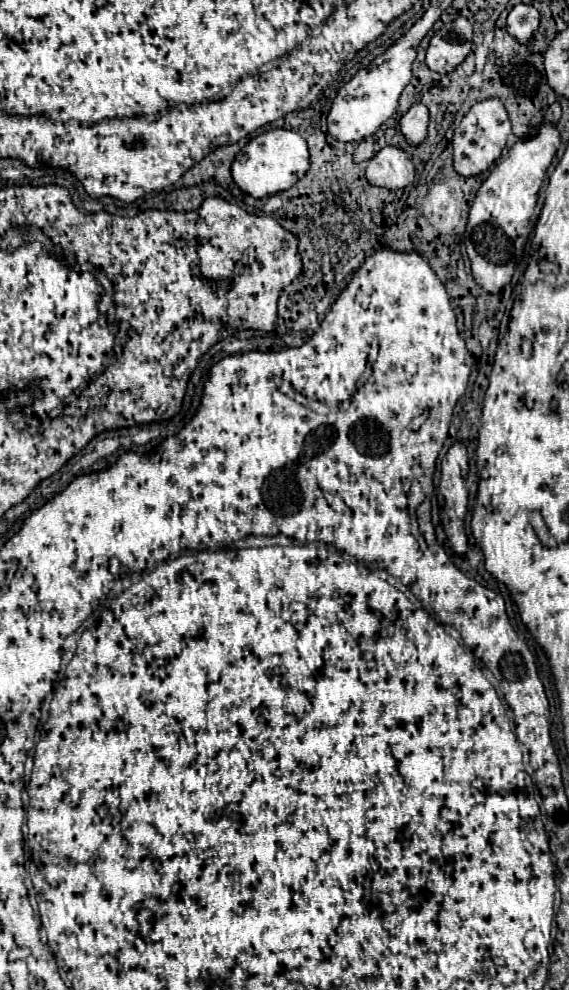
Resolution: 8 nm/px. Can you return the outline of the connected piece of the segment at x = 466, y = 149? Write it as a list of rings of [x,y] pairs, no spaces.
[[[498,98],[476,102],[462,118],[460,126],[454,130],[454,136],[452,136],[456,172],[462,176],[478,176],[484,170],[488,170],[500,158],[506,146],[508,134],[510,134],[510,118],[504,104]]]

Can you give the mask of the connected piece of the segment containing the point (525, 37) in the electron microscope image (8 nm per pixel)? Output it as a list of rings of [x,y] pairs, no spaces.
[[[518,4],[510,10],[506,26],[514,38],[518,38],[520,42],[528,42],[530,36],[534,34],[534,30],[538,28],[538,22],[540,22],[540,14],[534,6]]]

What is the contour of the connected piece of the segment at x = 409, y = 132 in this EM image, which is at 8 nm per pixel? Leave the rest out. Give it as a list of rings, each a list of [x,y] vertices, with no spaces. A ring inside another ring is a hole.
[[[414,104],[399,121],[406,141],[412,146],[418,146],[428,133],[428,108],[424,104]]]

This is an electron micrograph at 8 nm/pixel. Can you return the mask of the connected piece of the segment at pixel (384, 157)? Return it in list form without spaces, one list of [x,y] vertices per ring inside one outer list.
[[[386,146],[370,158],[366,178],[374,186],[388,190],[406,188],[414,182],[414,162],[408,152],[398,146]]]

